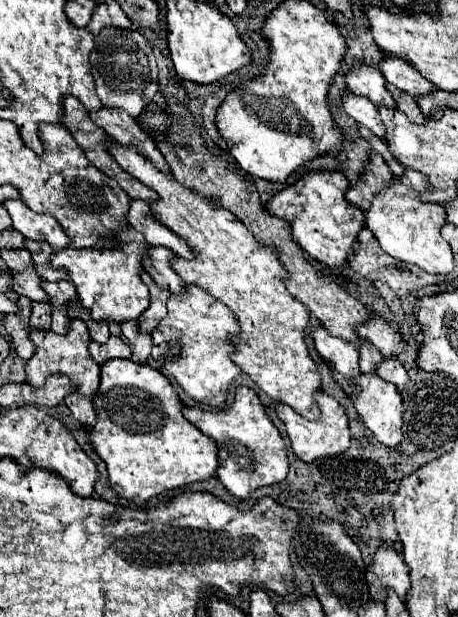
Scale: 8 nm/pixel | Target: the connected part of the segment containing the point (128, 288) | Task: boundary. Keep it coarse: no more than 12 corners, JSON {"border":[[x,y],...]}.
{"border":[[121,228],[119,250],[63,248],[95,320],[121,324],[149,308],[149,246]]}

